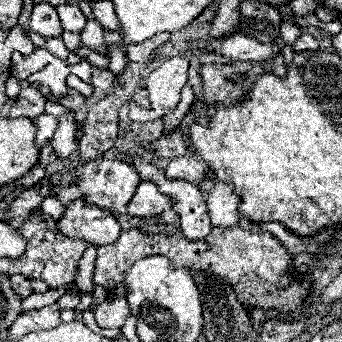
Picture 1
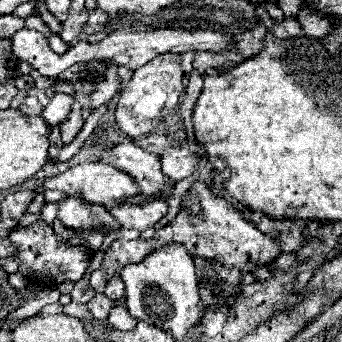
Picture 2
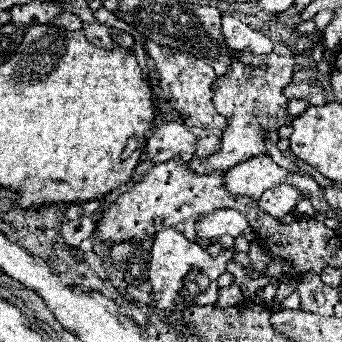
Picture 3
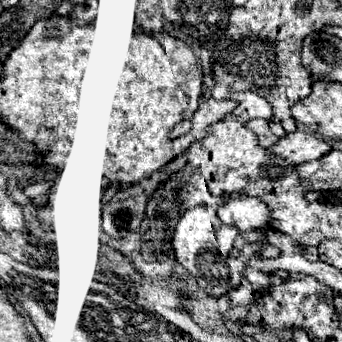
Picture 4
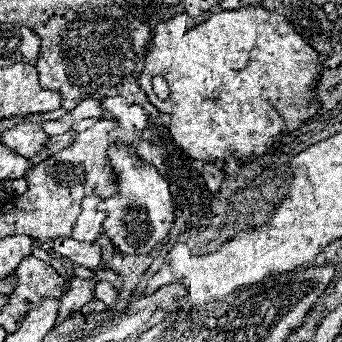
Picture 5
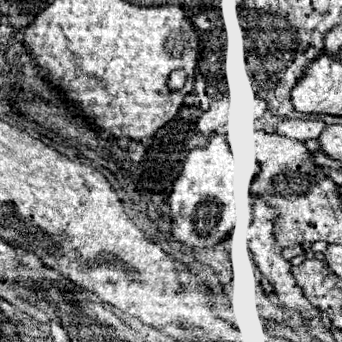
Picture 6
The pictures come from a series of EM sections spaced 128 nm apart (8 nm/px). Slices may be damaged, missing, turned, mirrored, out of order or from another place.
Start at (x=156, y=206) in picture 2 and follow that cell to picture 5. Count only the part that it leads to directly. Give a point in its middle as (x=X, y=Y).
(x=88, y=226)

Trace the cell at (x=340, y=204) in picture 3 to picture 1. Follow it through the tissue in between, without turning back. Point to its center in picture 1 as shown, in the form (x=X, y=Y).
(x=21, y=207)

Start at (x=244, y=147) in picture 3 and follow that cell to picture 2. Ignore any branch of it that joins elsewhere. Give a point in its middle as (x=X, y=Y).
(x=144, y=167)

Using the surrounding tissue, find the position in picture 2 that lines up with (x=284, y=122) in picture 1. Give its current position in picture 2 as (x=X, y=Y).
(x=276, y=117)

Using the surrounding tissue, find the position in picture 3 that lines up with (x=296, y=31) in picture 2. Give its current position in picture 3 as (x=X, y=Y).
(x=45, y=31)

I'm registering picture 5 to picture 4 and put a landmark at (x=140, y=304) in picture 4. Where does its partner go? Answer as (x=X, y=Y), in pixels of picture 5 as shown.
(x=226, y=296)

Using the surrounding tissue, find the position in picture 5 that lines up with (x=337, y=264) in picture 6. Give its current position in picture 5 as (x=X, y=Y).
(x=12, y=254)

